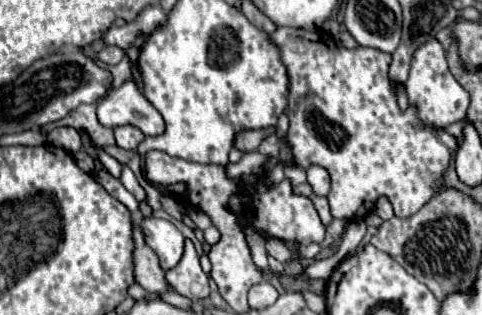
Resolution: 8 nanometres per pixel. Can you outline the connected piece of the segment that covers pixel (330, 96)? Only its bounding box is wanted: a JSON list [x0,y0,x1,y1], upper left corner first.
[272,27,460,219]

